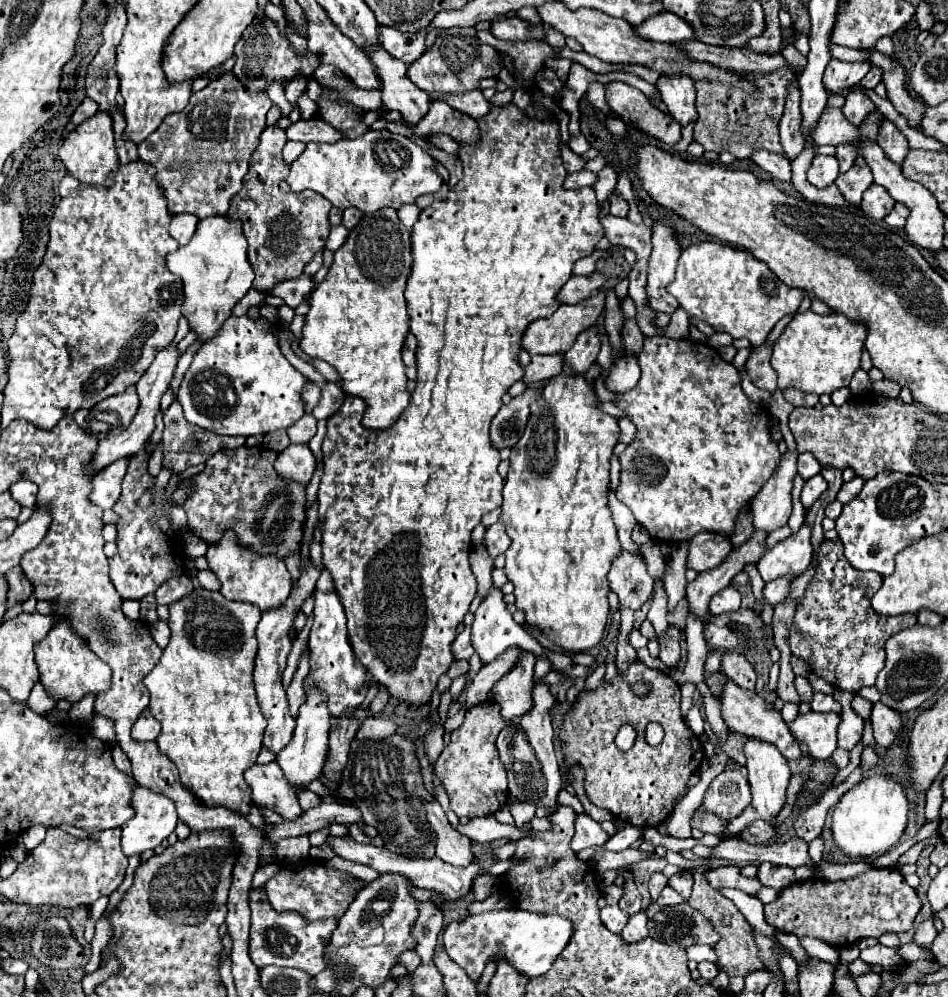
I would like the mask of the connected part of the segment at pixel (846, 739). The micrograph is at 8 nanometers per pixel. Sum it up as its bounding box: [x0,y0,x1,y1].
[833,690,863,751]

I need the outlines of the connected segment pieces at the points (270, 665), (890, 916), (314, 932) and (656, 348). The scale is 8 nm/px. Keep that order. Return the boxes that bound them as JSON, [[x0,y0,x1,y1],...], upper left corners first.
[[255,563,319,753],[765,869,921,949],[249,887,339,975],[613,335,781,543]]

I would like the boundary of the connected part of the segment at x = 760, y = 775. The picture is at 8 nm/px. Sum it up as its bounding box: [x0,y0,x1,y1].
[725,739,791,835]

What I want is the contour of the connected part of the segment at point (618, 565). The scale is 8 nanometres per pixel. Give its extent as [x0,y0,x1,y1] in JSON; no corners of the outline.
[609,549,653,611]

